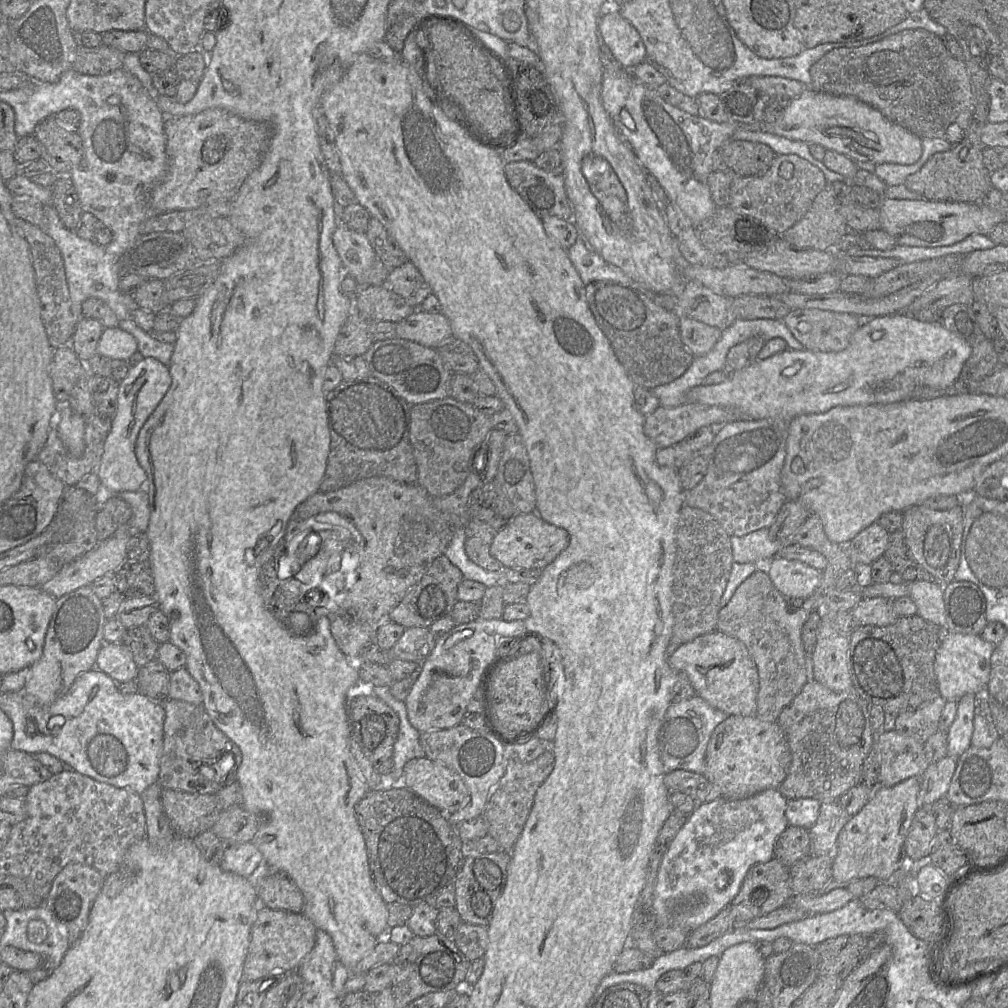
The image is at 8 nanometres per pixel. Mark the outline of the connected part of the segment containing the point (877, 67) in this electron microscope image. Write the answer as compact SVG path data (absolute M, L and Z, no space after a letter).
M922 28L903 30L860 47L833 49L810 67L810 76L810 88L816 91L855 97L920 138L943 139L952 145L966 137L975 111L975 98L964 61L948 52L941 37Z

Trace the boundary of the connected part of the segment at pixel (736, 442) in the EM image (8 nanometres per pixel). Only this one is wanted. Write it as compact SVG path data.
M736 420L720 425L703 454L707 460L706 474L694 488L686 491L684 505L700 508L714 516L730 537L769 528L787 501L781 481L787 438L788 422L784 420Z

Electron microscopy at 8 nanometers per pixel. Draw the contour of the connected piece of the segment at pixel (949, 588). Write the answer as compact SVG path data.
M956 581L943 586L946 629L952 633L980 635L987 624L985 609L986 601L980 588L969 581Z

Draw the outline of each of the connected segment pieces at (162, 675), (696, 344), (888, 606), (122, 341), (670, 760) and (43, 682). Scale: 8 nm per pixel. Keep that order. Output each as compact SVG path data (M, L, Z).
M158 659L139 667L136 677L139 692L153 701L165 701L169 694L170 674Z
M680 315L680 339L694 356L704 356L719 340L722 330L706 325L685 315Z
M884 597L862 599L851 610L852 616L859 626L888 626L899 618L894 610L893 601Z
M107 327L97 345L97 353L113 359L128 360L138 351L136 339L119 327Z
M697 694L689 699L672 703L660 730L659 748L665 771L668 773L683 769L704 774L709 739L715 728L728 716Z
M90 586L60 597L48 625L42 655L31 666L24 692L40 705L49 705L63 696L80 674L95 667L99 650L105 643L106 621L102 601Z

